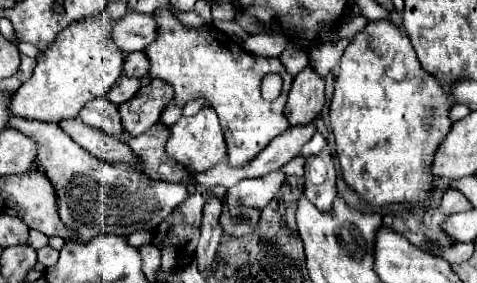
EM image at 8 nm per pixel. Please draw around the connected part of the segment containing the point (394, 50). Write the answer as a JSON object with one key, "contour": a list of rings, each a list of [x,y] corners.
{"contour":[[[388,20],[368,22],[368,26],[354,36],[340,60],[340,74],[334,84],[334,98],[330,104],[330,128],[336,140],[336,158],[340,162],[344,182],[360,194],[370,206],[386,204],[418,204],[430,198],[436,176],[432,174],[434,154],[444,142],[450,120],[452,100],[442,84],[428,74],[410,44],[410,38],[402,34]]]}

